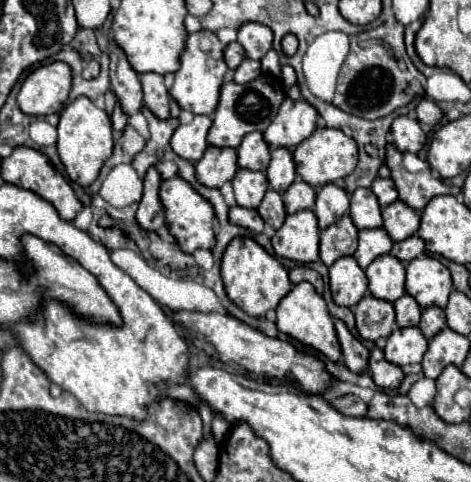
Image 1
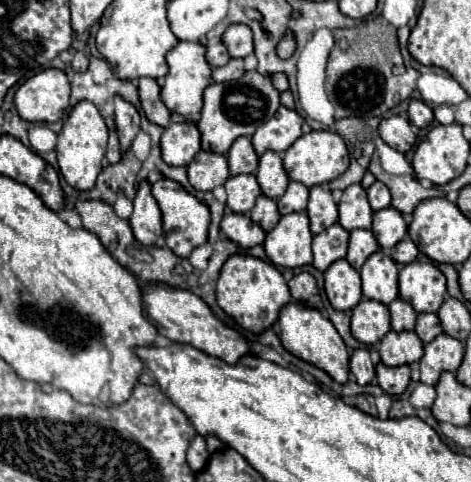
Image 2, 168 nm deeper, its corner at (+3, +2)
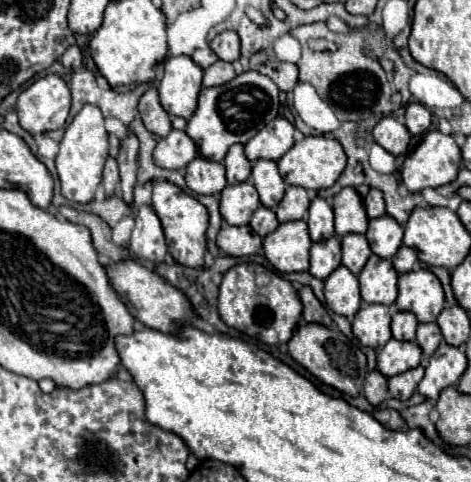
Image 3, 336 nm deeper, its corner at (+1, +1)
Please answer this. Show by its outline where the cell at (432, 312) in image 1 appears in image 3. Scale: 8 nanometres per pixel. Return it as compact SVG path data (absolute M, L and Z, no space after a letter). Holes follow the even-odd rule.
M430 322L430 324L418 324L418 332L416 332L416 342L422 348L422 352L426 356L432 356L436 352L436 348L442 342L442 334L438 324Z

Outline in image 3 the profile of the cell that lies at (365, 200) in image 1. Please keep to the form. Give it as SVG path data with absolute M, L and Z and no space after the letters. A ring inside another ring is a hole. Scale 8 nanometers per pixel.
M342 188L332 200L332 210L336 216L334 228L336 228L338 238L350 232L366 234L366 228L368 228L366 210L364 210L362 198L358 196L354 188Z

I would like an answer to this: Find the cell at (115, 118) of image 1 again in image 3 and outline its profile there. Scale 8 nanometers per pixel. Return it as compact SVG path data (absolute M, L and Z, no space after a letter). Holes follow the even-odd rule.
M108 158L106 166L104 166L104 178L102 178L102 184L104 184L104 190L106 190L106 198L112 196L112 194L116 194L118 182L120 182L118 164L116 164L114 158Z

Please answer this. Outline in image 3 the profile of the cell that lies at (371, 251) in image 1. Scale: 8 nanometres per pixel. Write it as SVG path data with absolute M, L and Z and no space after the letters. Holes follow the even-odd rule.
M346 234L346 236L340 238L340 244L342 244L342 264L352 274L358 274L364 268L370 254L372 254L366 236L362 236L362 234Z

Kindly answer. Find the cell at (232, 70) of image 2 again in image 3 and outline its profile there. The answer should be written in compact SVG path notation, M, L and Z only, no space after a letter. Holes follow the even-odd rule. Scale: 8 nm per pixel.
M218 60L218 62L214 62L210 68L204 70L204 80L202 80L202 84L204 84L204 86L220 86L220 84L230 82L232 78L234 78L234 68L232 68L232 64Z

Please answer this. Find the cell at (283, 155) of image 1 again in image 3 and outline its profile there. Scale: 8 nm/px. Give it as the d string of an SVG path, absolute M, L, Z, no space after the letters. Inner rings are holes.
M258 160L256 164L252 164L252 182L260 194L262 206L274 210L286 192L286 184L284 184L282 176L278 174L276 162Z

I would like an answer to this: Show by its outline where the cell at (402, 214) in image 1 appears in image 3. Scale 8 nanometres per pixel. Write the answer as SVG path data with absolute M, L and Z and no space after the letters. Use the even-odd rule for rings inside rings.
M390 216L374 218L368 224L366 238L374 254L382 258L392 258L402 246L402 226Z

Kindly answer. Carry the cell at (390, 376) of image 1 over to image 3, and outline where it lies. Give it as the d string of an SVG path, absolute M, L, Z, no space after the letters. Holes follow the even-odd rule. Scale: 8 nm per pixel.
M418 366L410 372L404 372L404 374L398 374L398 376L392 376L388 380L388 388L390 388L390 396L392 398L398 398L398 400L408 400L416 386L420 384L420 380L424 378L424 368Z

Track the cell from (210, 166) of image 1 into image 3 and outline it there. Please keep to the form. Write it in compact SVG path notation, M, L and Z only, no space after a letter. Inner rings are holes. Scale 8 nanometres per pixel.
M198 156L186 166L186 184L194 194L218 194L226 186L226 168Z

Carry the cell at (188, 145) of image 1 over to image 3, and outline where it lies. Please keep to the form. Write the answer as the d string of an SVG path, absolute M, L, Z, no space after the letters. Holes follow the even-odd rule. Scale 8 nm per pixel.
M172 130L166 138L162 138L154 150L154 164L168 170L184 170L190 160L196 156L194 140L186 132Z

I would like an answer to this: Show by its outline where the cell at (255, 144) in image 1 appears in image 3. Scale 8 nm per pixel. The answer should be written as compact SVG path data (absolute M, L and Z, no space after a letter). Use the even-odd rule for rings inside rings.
M234 144L230 148L230 152L224 158L224 166L226 166L228 184L240 184L240 182L246 182L250 178L252 164L244 156L244 146L242 144Z

